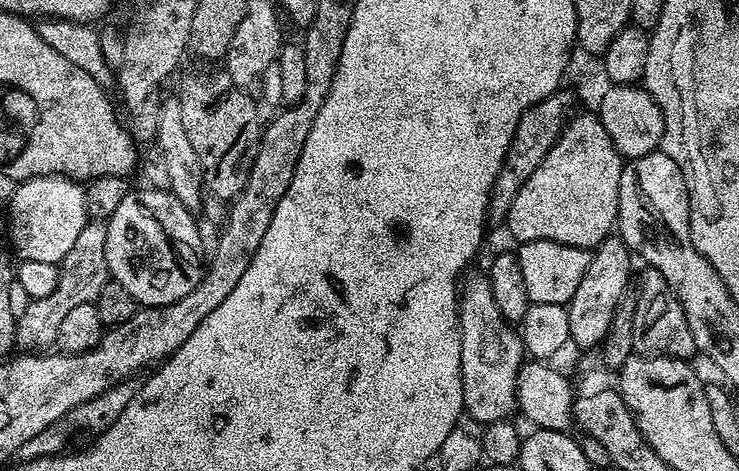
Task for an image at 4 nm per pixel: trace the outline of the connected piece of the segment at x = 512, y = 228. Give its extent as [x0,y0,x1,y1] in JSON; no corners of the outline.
[506,115,625,250]

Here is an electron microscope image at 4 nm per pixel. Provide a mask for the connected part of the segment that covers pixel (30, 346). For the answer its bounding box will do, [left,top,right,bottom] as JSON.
[15,219,110,354]

